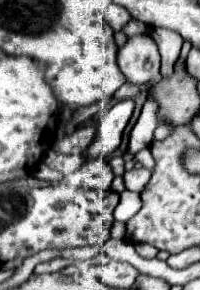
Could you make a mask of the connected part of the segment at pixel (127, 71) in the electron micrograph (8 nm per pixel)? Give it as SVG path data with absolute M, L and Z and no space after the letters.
M136 34L118 50L118 66L128 82L144 86L160 76L160 54L148 34Z

